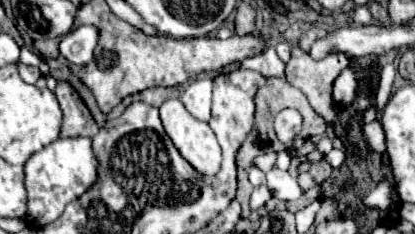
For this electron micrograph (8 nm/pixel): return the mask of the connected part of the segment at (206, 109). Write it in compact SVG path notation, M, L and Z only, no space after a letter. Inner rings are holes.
M197 79L179 97L185 109L199 121L209 121L211 117L211 89L211 79Z

